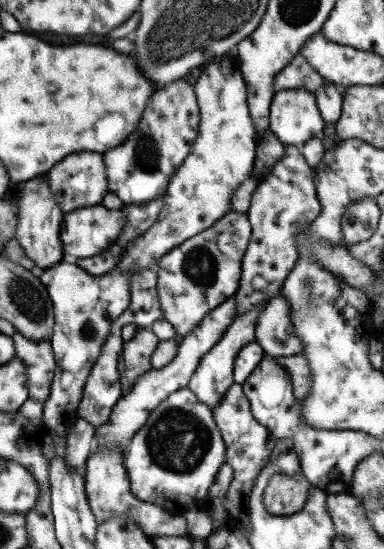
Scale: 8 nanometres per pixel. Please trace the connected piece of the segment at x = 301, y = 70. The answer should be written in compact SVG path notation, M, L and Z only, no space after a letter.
M296 53L293 67L280 69L273 78L273 93L283 89L303 89L314 93L321 85L333 85L339 90L339 95L345 95L345 88L323 79L305 60Z

